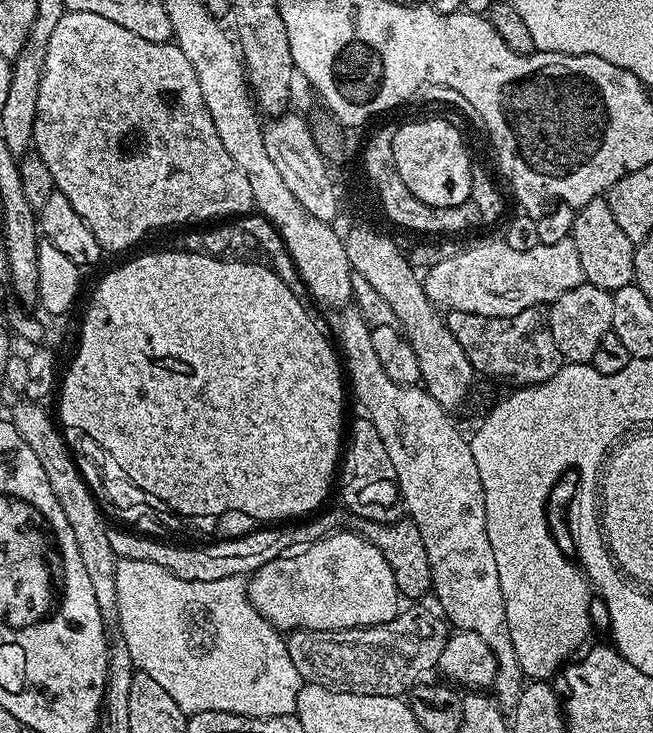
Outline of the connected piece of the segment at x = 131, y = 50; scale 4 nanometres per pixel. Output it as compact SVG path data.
M65 11L62 22L54 26L54 34L50 34L46 50L44 73L40 76L32 144L35 155L40 156L42 162L46 162L46 170L50 170L55 191L70 198L70 206L74 206L86 226L90 226L94 238L98 238L105 253L124 252L155 228L168 228L171 224L184 224L187 220L212 220L215 216L236 218L241 214L251 213L254 208L250 182L244 171L232 161L226 146L222 146L218 138L218 130L204 104L202 86L198 86L198 74L194 74L194 66L190 66L190 58L182 54L175 42L159 44L146 38L138 38L138 34L126 30L126 26L118 26L118 22L110 22L110 18L102 18L102 14Z

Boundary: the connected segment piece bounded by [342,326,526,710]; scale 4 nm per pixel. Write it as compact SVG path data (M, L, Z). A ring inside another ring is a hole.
M368 326L362 328L360 332L356 330L348 332L342 338L344 346L344 352L342 348L342 360L346 365L346 376L350 381L351 395L352 392L356 395L356 400L365 408L361 409L366 413L368 419L374 422L374 426L378 426L378 434L382 434L382 442L386 446L386 454L390 454L390 462L394 462L394 470L396 471L394 484L395 487L400 487L400 496L404 499L404 508L409 512L405 513L410 517L412 523L418 526L418 530L422 534L422 542L426 546L426 558L428 559L430 574L432 575L432 592L434 597L436 596L437 602L440 603L441 610L439 609L439 611L443 613L447 623L453 629L462 632L476 632L478 638L482 638L482 642L486 642L486 646L490 646L490 650L496 655L496 677L491 687L494 699L501 709L515 710L518 706L518 698L524 689L526 677L518 666L518 658L514 654L514 642L510 642L510 626L506 626L506 606L504 605L502 586L498 582L498 566L494 562L494 546L490 546L490 538L486 530L486 502L484 501L484 491L482 490L482 478L478 478L478 466L474 462L471 443L466 439L466 436L463 436L456 429L456 424L448 417L451 415L449 415L446 409L438 402L434 402L434 398L429 392L425 392L423 387L399 384L390 379L382 366L382 362L378 362L378 350L374 350L374 342L372 341L372 328Z

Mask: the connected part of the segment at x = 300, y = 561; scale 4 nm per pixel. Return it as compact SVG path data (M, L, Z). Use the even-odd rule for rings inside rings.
M340 531L301 547L295 554L267 561L266 566L251 573L247 581L248 600L273 628L340 632L344 628L389 624L400 615L402 597L394 582L394 570L382 558L382 550L355 531Z

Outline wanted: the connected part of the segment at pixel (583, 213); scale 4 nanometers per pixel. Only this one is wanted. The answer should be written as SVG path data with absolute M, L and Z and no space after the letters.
M604 196L594 198L579 208L570 239L574 242L574 246L578 246L578 262L582 262L587 283L611 293L633 283L636 275L634 270L636 244L630 238L626 238L626 233L622 230L622 226L618 226L614 214L610 214L610 206Z

